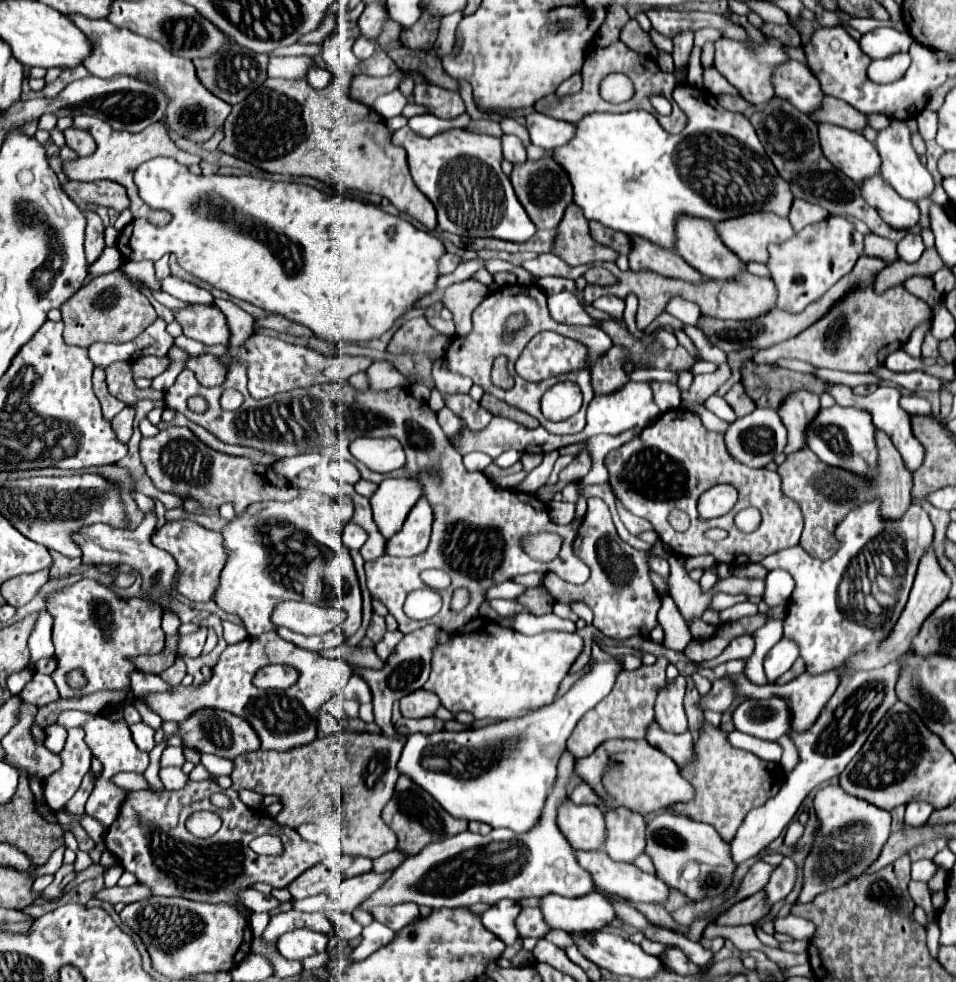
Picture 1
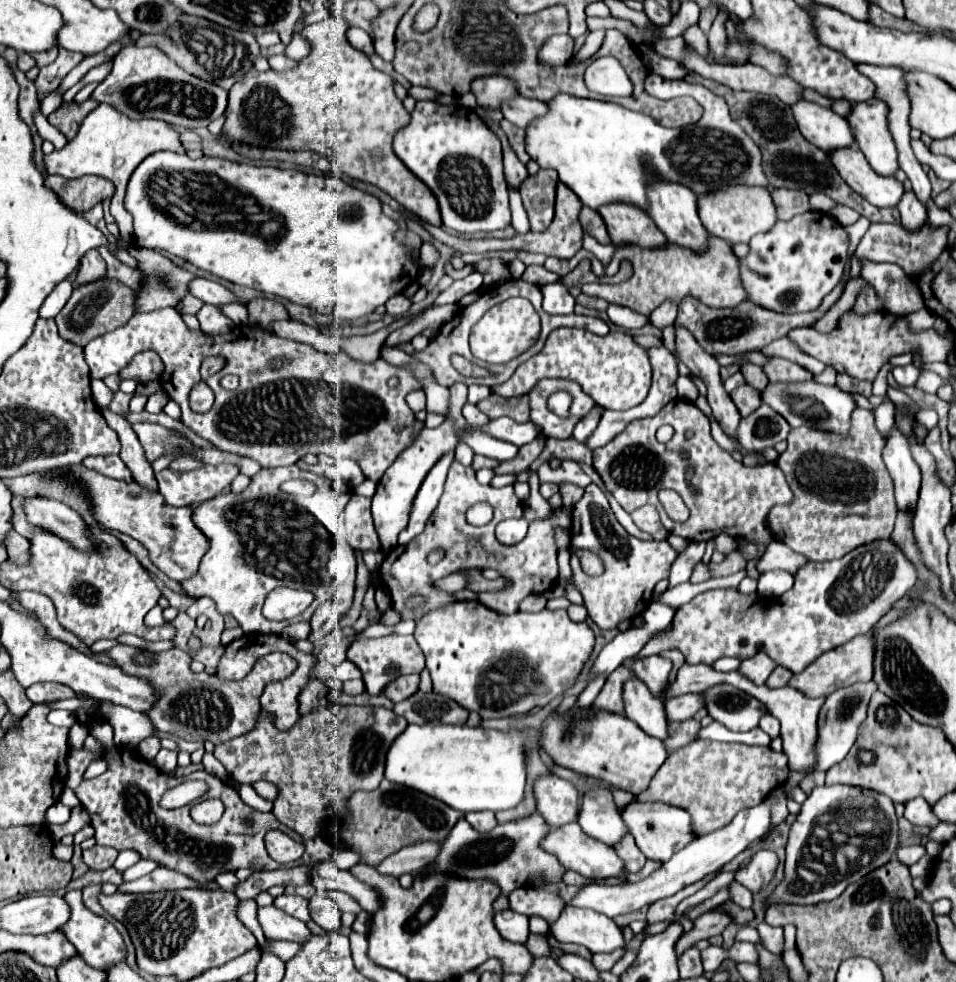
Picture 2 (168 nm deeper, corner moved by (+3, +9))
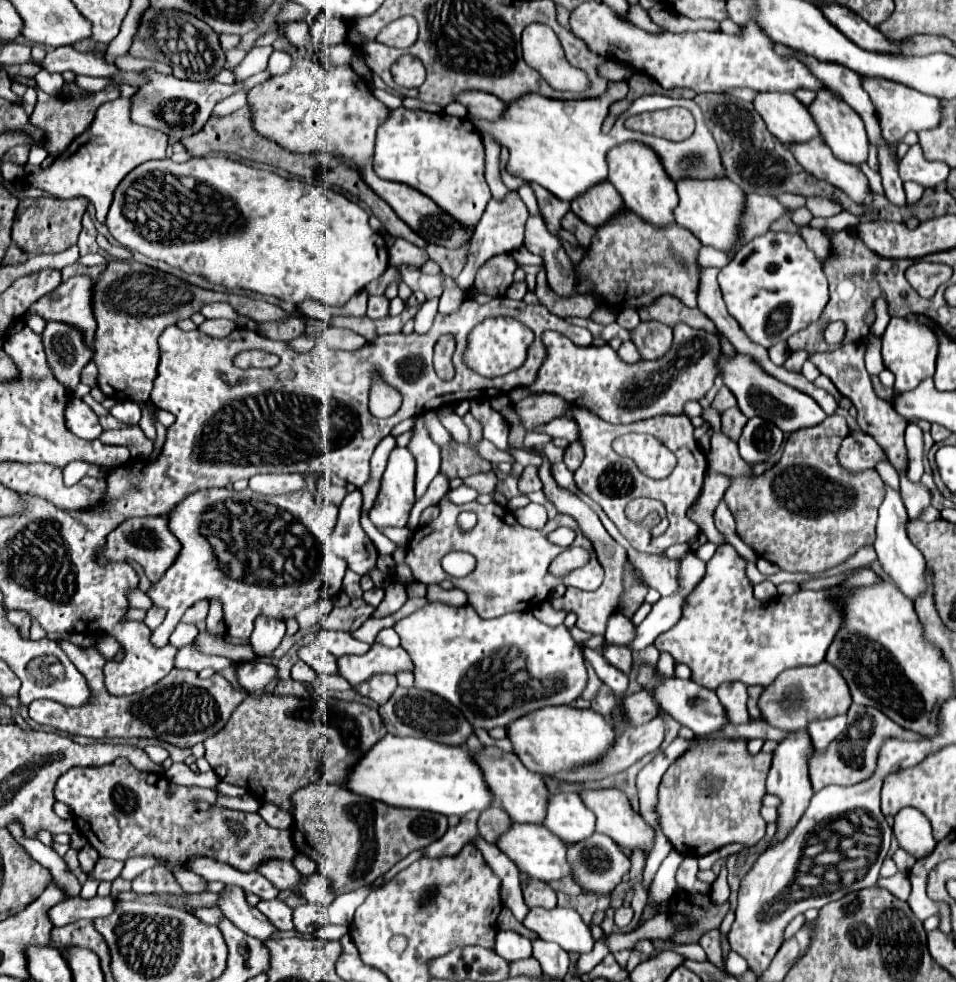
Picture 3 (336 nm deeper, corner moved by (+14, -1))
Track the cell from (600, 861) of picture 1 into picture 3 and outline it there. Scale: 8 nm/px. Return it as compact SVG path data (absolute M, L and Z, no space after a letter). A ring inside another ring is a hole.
M513 822L509 826L509 830L497 838L495 846L503 854L507 854L519 866L521 872L525 872L531 878L551 882L551 880L571 876L571 866L567 864L567 858L565 858L565 842L561 842L557 836L549 834L549 830L545 830L545 826L541 826L541 824L517 824L517 822Z

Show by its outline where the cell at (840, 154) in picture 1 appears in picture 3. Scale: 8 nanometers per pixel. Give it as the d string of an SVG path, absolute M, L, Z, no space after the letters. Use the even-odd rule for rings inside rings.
M759 92L753 106L767 124L767 130L783 144L807 142L819 136L809 110L793 94Z

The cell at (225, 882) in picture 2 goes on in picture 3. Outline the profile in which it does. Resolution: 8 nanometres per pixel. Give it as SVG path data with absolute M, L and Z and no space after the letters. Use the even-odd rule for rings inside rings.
M177 870L173 872L175 880L181 884L181 888L189 894L195 894L195 892L203 892L205 890L205 880L193 872L187 872L187 870Z

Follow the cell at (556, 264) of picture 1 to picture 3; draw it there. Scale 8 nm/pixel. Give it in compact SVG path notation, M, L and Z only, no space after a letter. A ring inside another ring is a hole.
M627 210L617 212L611 220L607 220L603 226L597 226L597 232L593 236L593 242L589 246L589 254L583 258L581 264L577 264L579 278L585 274L591 276L595 282L595 290L605 306L611 306L615 310L623 308L641 308L643 304L651 304L661 294L671 294L679 298L685 306L695 308L697 306L697 286L699 286L699 266L695 262L697 252L701 248L701 242L683 226L679 224L667 224L667 226L653 226L647 220L639 218L635 212Z

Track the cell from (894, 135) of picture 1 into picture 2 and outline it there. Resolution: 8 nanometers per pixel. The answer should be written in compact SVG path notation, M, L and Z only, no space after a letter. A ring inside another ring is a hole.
M870 98L856 104L848 116L856 146L864 152L868 164L882 176L894 176L900 170L896 144L888 128L888 112L886 102Z

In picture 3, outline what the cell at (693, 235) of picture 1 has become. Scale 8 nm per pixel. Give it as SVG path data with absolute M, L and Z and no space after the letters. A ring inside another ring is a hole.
M623 142L621 146L615 146L607 154L607 166L609 166L609 182L617 188L621 194L625 206L633 210L643 220L665 226L673 222L673 208L677 206L679 198L675 192L675 182L665 172L661 158L643 142Z

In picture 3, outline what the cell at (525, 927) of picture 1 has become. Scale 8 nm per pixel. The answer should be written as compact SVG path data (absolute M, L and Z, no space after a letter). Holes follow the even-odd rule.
M527 878L523 884L521 884L521 890L523 890L523 898L525 898L525 904L529 908L533 906L541 906L541 908L555 908L557 906L557 896L555 896L555 890L541 882L541 880L535 880L535 878Z

